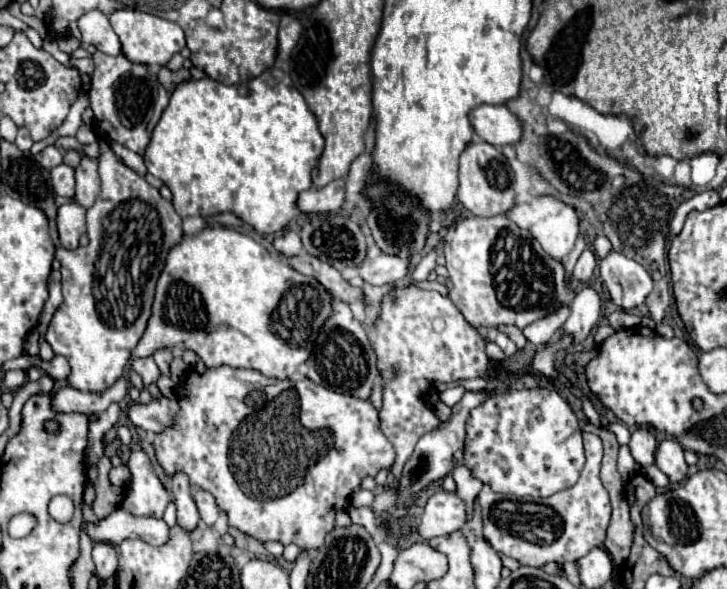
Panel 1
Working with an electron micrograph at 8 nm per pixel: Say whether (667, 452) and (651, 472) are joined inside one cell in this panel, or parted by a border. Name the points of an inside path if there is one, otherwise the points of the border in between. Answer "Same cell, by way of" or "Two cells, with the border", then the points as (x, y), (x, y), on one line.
Two cells, with the border (655, 465), (657, 465), (669, 477), (671, 486)

